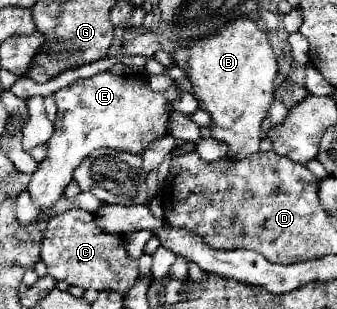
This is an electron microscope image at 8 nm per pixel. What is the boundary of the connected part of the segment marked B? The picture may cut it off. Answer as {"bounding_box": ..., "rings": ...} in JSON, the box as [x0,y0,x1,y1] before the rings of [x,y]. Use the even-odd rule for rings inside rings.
{"bounding_box":[174,19,278,161],"rings":[[[236,19],[228,23],[226,27],[222,27],[218,33],[196,39],[190,47],[178,49],[174,53],[174,61],[178,67],[182,63],[184,71],[188,73],[192,87],[194,87],[194,97],[198,101],[198,107],[210,113],[212,137],[228,145],[226,157],[230,161],[238,161],[238,159],[250,157],[252,153],[258,153],[260,141],[262,141],[262,121],[266,119],[268,109],[274,103],[274,79],[278,75],[278,61],[272,51],[268,33],[262,31],[252,19]]]}

